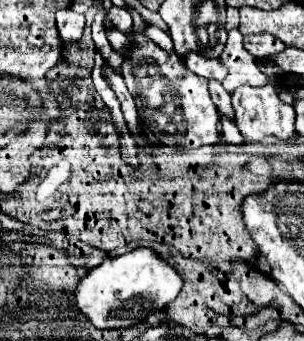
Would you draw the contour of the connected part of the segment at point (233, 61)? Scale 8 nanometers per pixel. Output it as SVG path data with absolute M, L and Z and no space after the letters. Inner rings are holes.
M237 29L229 31L227 45L225 45L219 59L229 71L229 75L223 79L223 87L229 93L233 93L239 85L265 85L265 83L269 83L269 79L257 69L255 57L251 57L249 51L243 47L243 35Z

